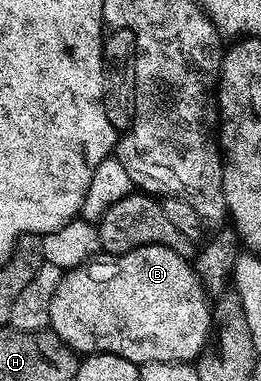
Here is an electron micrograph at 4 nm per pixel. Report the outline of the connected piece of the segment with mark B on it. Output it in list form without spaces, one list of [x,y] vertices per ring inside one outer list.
[[[145,244],[131,252],[125,252],[119,256],[107,255],[105,258],[95,258],[89,263],[84,263],[78,268],[71,268],[63,275],[60,286],[56,286],[56,294],[52,294],[52,306],[50,307],[50,328],[60,339],[65,340],[66,345],[73,348],[78,354],[93,354],[107,352],[116,354],[128,362],[136,365],[144,365],[148,362],[176,362],[185,364],[194,362],[202,353],[202,349],[212,336],[212,304],[206,295],[206,289],[202,287],[202,278],[194,272],[194,265],[187,257],[176,254],[176,250],[168,250],[168,246],[159,244]]]

